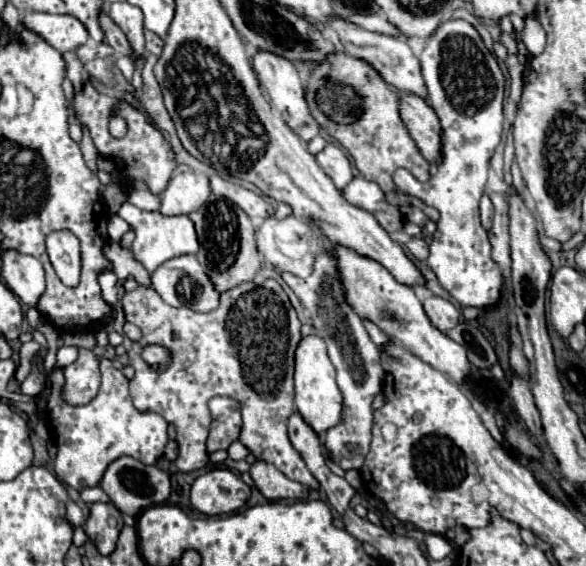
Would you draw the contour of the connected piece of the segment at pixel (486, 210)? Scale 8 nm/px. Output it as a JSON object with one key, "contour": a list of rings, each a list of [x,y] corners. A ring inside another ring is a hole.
{"contour":[[[483,195],[483,199],[481,199],[481,223],[487,231],[491,229],[491,223],[493,223],[493,205],[487,195]]]}

